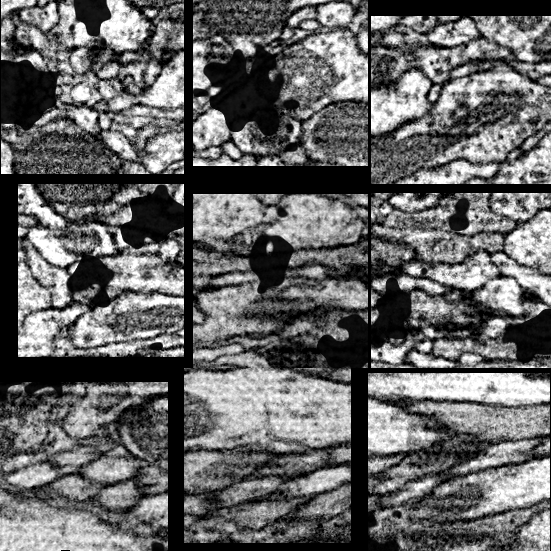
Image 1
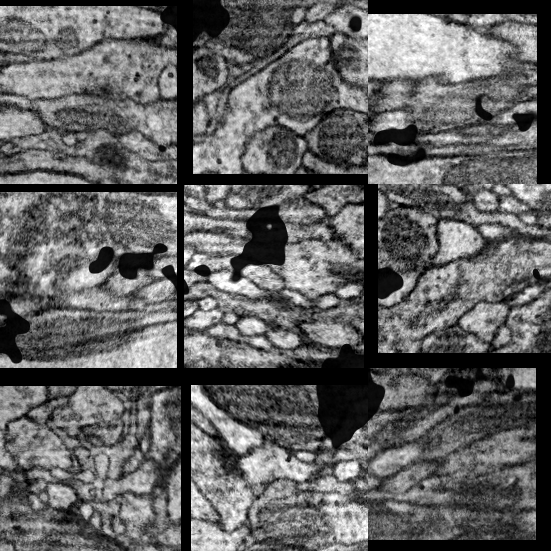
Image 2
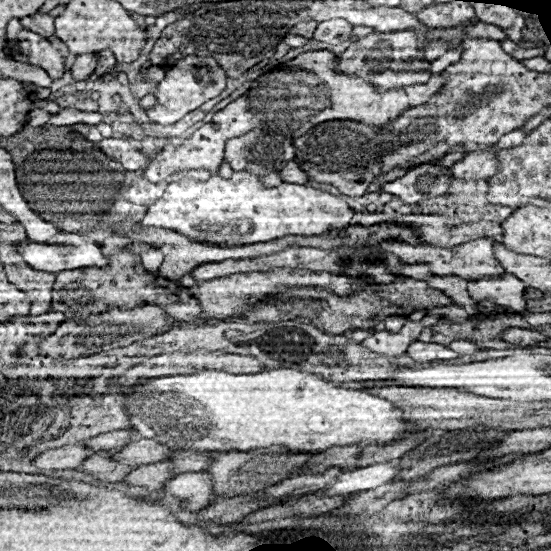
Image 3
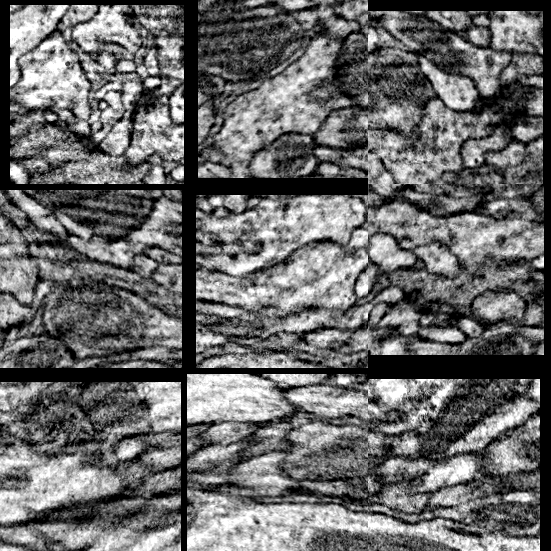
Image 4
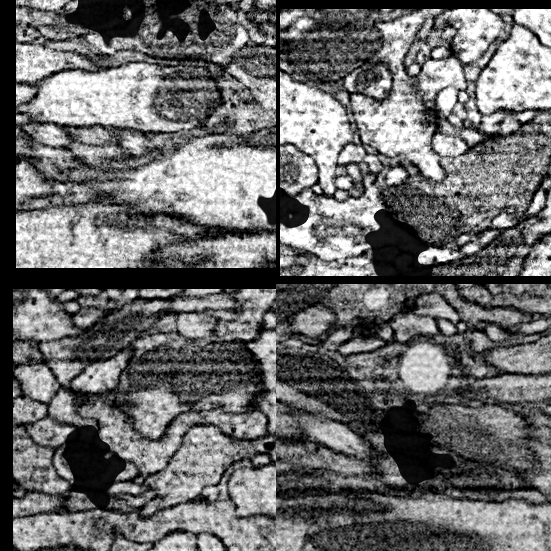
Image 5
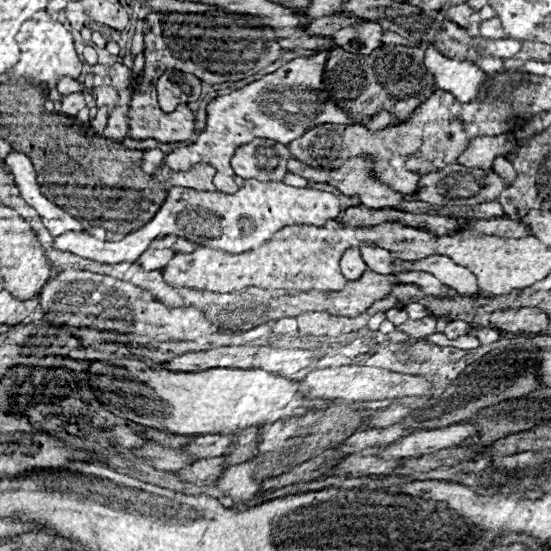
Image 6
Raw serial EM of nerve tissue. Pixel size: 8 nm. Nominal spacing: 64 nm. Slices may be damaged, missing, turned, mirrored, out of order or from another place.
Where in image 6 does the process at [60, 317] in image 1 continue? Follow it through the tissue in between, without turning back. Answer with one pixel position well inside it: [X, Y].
[1, 309]

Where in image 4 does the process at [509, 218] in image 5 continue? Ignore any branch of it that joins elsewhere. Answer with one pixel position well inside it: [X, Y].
[75, 228]

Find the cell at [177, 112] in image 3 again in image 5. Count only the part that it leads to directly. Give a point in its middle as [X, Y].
[374, 80]

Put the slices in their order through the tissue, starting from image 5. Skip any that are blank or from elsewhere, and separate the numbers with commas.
5, 4, 6, 2, 3, 1

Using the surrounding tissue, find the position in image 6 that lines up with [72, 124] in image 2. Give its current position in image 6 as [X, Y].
[249, 321]

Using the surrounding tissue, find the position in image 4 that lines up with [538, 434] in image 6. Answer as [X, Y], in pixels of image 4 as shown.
[522, 477]

